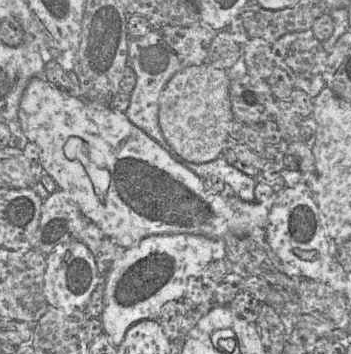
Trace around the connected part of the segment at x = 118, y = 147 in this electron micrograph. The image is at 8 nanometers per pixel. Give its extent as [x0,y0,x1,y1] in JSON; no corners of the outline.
[18,77,275,248]

